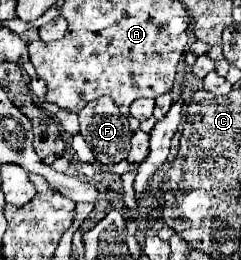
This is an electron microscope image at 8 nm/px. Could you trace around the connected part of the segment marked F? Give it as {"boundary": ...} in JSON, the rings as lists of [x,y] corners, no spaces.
{"boundary":[[[101,97],[87,103],[79,111],[81,135],[85,137],[95,159],[107,165],[123,161],[131,147],[133,131],[111,97]]]}

